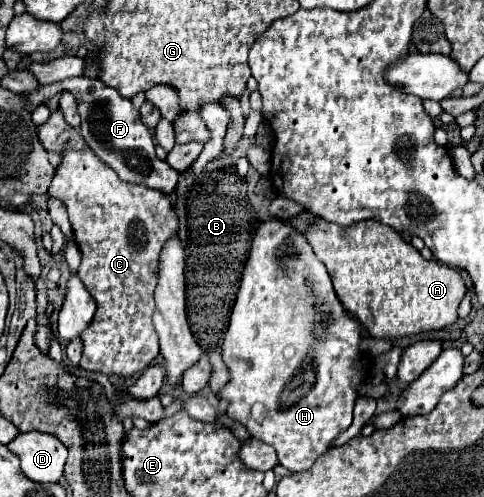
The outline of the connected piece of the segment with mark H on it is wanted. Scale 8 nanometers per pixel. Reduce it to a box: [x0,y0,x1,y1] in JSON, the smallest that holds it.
[218,218,370,472]

